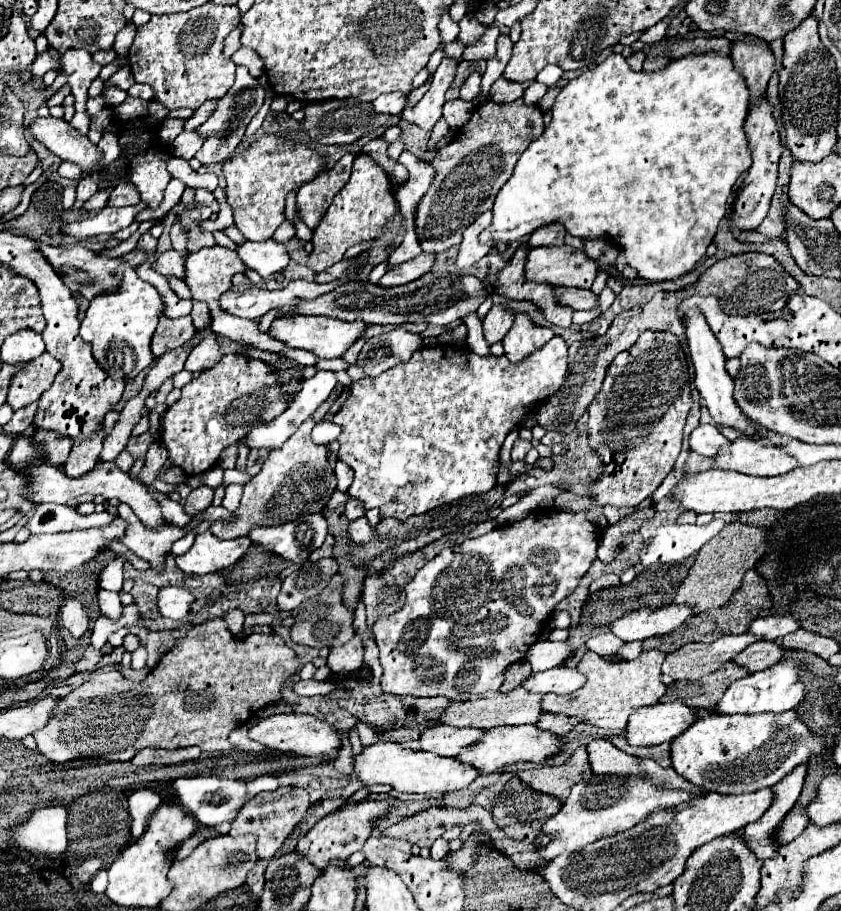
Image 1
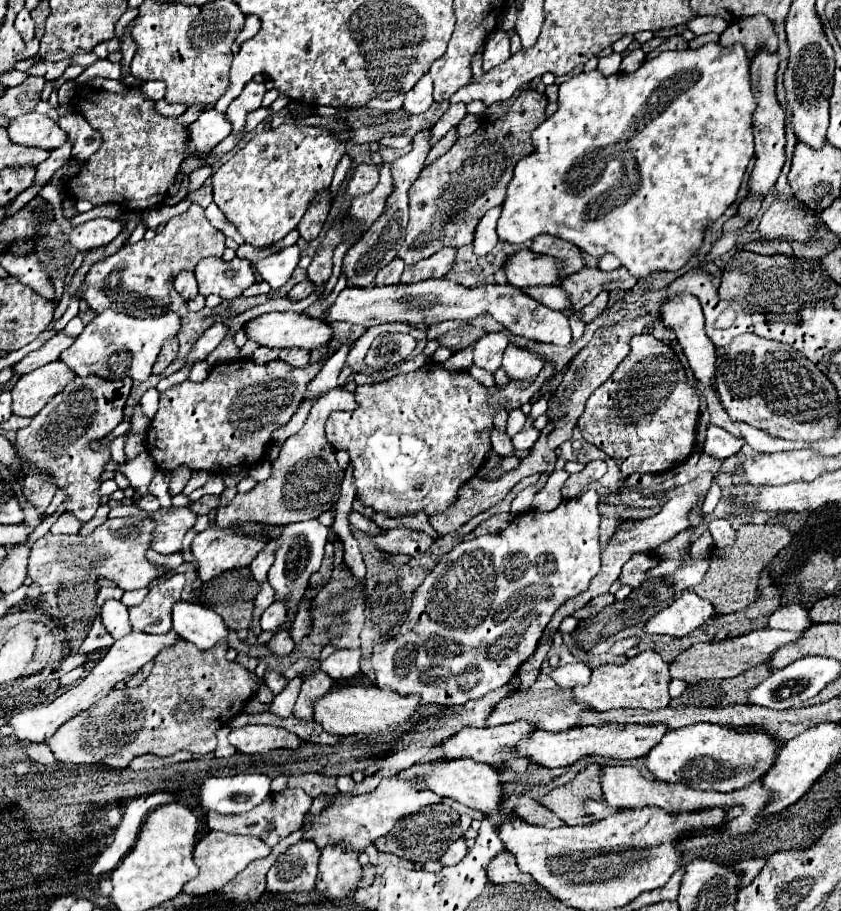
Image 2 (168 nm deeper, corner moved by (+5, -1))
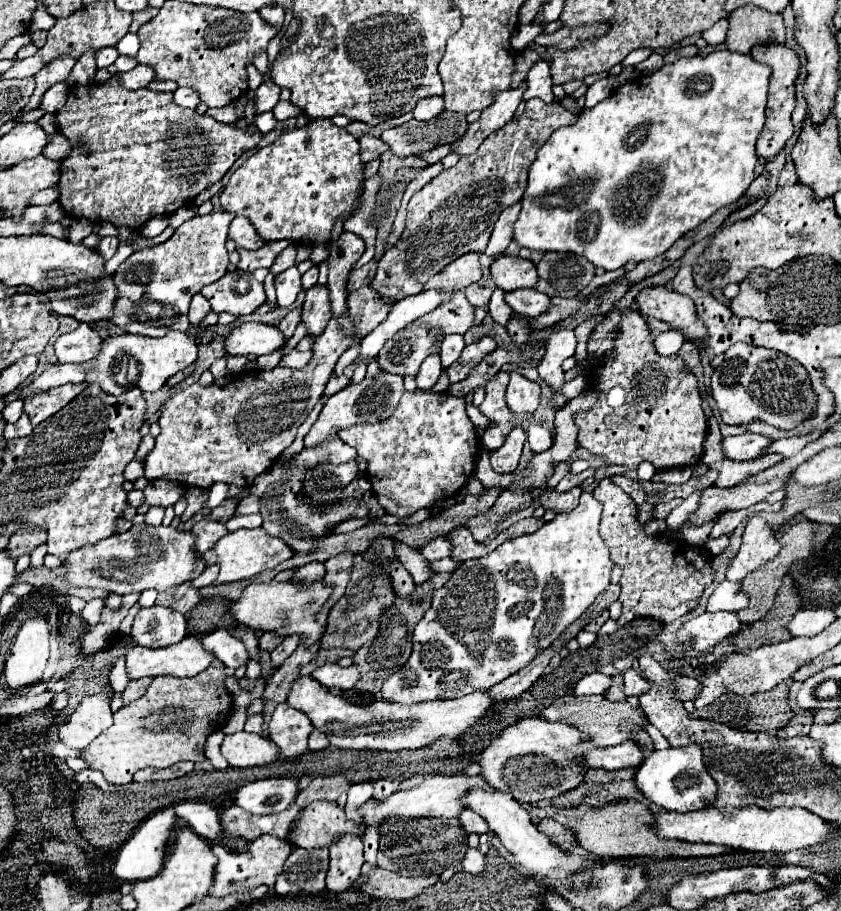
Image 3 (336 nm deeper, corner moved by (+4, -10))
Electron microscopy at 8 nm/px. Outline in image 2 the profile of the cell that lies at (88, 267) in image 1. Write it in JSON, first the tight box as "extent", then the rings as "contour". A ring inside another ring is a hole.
{"extent":[80,203,224,315],"contour":[[[192,203],[188,211],[170,219],[152,241],[138,241],[96,261],[80,283],[82,299],[96,313],[114,309],[128,315],[160,315],[168,307],[168,285],[172,277],[182,269],[194,271],[198,259],[222,257],[224,247],[224,233],[210,225],[200,205]]]}

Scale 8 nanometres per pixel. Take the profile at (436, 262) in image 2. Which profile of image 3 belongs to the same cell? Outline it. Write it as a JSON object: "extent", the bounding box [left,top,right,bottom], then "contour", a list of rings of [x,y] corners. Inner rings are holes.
{"extent":[425,252,481,290],"contour":[[[471,252],[465,254],[457,260],[453,260],[447,268],[443,268],[437,276],[433,276],[433,280],[429,280],[429,284],[425,284],[427,288],[453,288],[453,290],[461,290],[467,288],[473,282],[481,280],[481,266],[479,266],[479,254]]]}

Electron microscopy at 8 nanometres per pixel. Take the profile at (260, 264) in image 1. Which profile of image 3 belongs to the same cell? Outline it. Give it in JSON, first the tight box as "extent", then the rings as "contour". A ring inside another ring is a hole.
{"extent":[275,266,301,308],"contour":[[[291,266],[289,270],[277,276],[275,288],[277,288],[277,304],[283,308],[291,306],[301,290],[301,272],[297,270],[297,266]]]}

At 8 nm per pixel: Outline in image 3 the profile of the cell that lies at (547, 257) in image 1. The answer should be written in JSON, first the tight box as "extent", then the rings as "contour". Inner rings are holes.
{"extent":[491,256,537,290],"contour":[[[497,256],[491,264],[491,278],[501,290],[519,290],[533,288],[537,282],[535,264],[521,256]]]}

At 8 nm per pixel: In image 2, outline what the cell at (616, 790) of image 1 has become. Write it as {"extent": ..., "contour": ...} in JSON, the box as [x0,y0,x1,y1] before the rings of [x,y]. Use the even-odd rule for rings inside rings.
{"extent":[584,799,620,819],"contour":[[[586,799],[584,809],[588,811],[588,817],[592,819],[602,819],[620,811],[620,807],[610,807],[606,801],[596,801],[596,799]]]}

